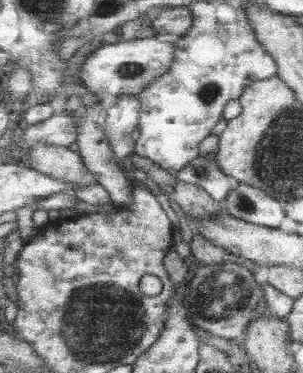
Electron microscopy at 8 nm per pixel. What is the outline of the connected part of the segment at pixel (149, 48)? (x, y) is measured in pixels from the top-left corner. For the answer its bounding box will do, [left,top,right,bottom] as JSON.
[83,38,177,98]

